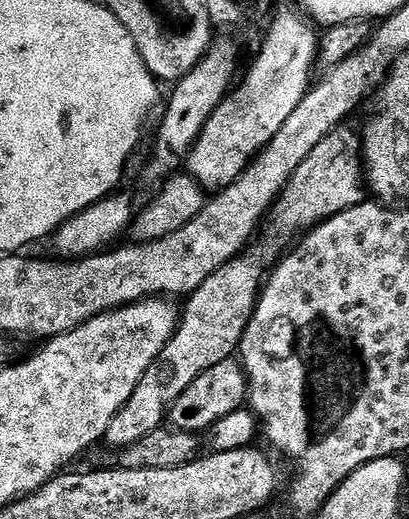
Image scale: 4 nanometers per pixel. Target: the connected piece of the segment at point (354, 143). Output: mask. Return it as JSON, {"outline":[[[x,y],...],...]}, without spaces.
{"outline":[[[349,125],[339,126],[330,135],[323,137],[323,141],[319,141],[319,145],[315,145],[315,149],[311,149],[311,153],[307,153],[303,165],[299,165],[299,169],[295,169],[295,173],[289,178],[287,185],[278,195],[276,203],[273,204],[259,238],[250,242],[249,246],[227,265],[223,265],[218,271],[211,273],[211,277],[207,277],[207,281],[203,281],[203,285],[199,285],[199,289],[195,289],[193,294],[184,300],[185,307],[183,303],[183,310],[180,312],[175,333],[167,341],[163,353],[159,353],[159,357],[155,357],[155,361],[151,361],[151,369],[147,369],[147,373],[143,373],[143,381],[139,381],[139,385],[135,385],[135,393],[131,393],[127,405],[123,405],[123,409],[119,409],[119,413],[115,417],[111,417],[111,425],[107,425],[104,442],[117,447],[116,449],[124,449],[143,441],[143,437],[147,437],[147,433],[162,430],[171,405],[175,401],[179,401],[183,389],[187,389],[187,385],[191,385],[191,381],[195,381],[195,377],[207,373],[207,369],[212,369],[214,365],[219,365],[219,361],[227,361],[238,354],[243,333],[257,308],[257,298],[261,295],[262,286],[271,268],[286,254],[290,244],[302,233],[312,231],[314,227],[327,222],[331,217],[366,202],[366,199],[367,171],[363,166],[362,136],[360,139],[349,128]]]}

